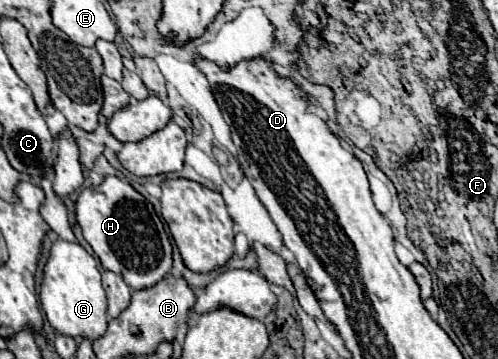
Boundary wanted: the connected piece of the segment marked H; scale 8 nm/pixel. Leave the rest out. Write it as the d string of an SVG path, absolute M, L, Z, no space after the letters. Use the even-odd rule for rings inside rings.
M106 177L98 187L86 187L76 201L76 219L84 239L108 271L124 277L130 289L146 289L172 269L172 247L154 207L124 179Z

